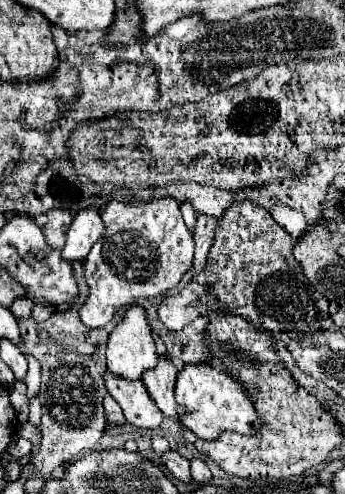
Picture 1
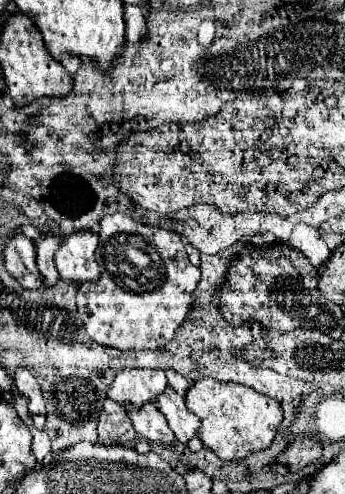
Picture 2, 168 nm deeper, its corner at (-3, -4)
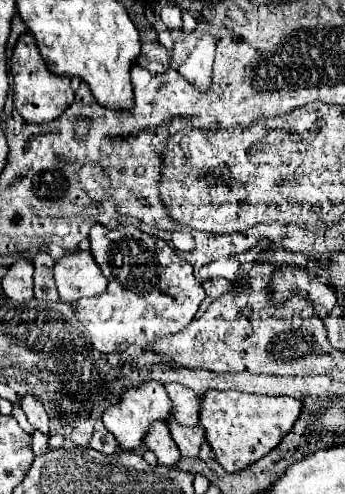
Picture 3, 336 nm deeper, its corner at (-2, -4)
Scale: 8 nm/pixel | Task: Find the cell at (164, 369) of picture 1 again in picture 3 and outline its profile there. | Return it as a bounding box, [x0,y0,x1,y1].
[168,419,204,457]

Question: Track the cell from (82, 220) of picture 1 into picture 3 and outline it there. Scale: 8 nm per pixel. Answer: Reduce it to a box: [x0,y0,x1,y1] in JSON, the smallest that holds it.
[54,251,108,303]

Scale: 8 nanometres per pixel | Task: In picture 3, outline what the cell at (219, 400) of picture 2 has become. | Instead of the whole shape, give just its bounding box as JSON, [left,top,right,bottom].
[200,391,302,471]

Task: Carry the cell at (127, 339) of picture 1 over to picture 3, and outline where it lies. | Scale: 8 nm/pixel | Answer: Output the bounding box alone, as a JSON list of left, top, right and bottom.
[102,381,172,451]

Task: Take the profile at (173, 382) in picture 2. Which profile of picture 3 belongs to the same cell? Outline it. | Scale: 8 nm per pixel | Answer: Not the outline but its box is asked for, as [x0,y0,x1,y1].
[166,383,200,425]

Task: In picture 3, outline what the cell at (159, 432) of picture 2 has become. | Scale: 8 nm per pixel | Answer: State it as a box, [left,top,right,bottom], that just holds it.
[144,421,180,467]

